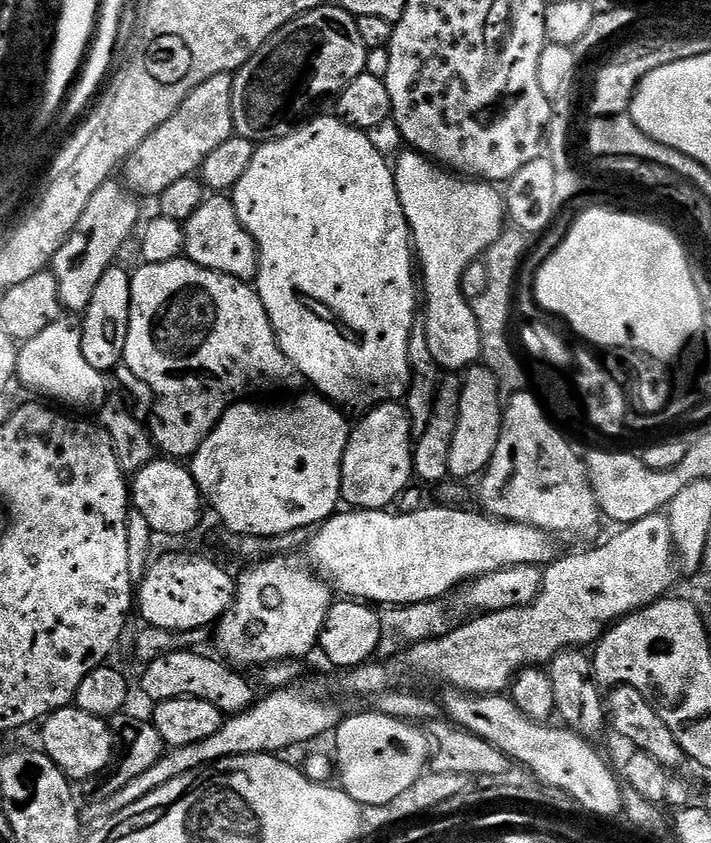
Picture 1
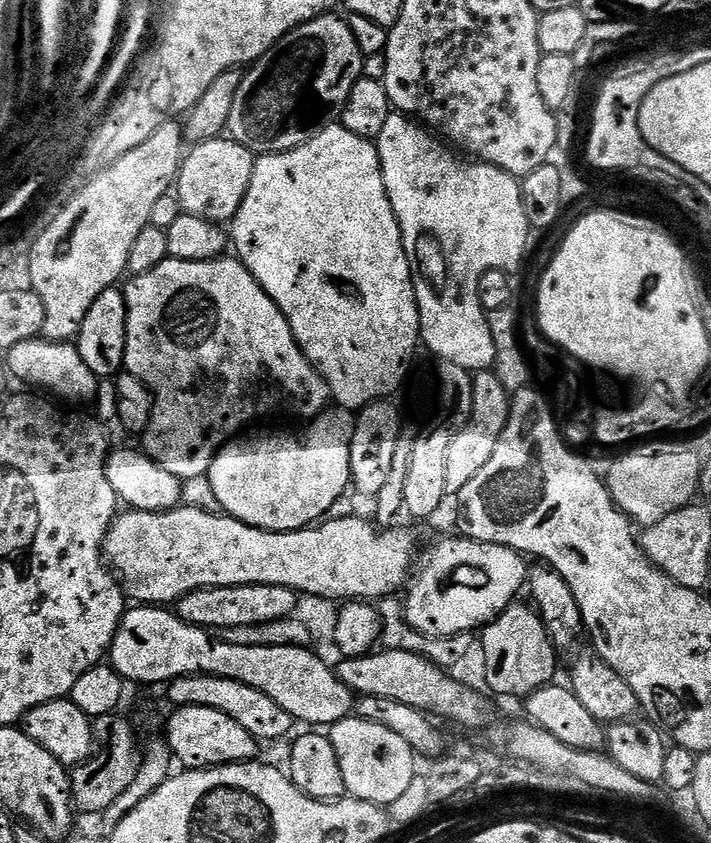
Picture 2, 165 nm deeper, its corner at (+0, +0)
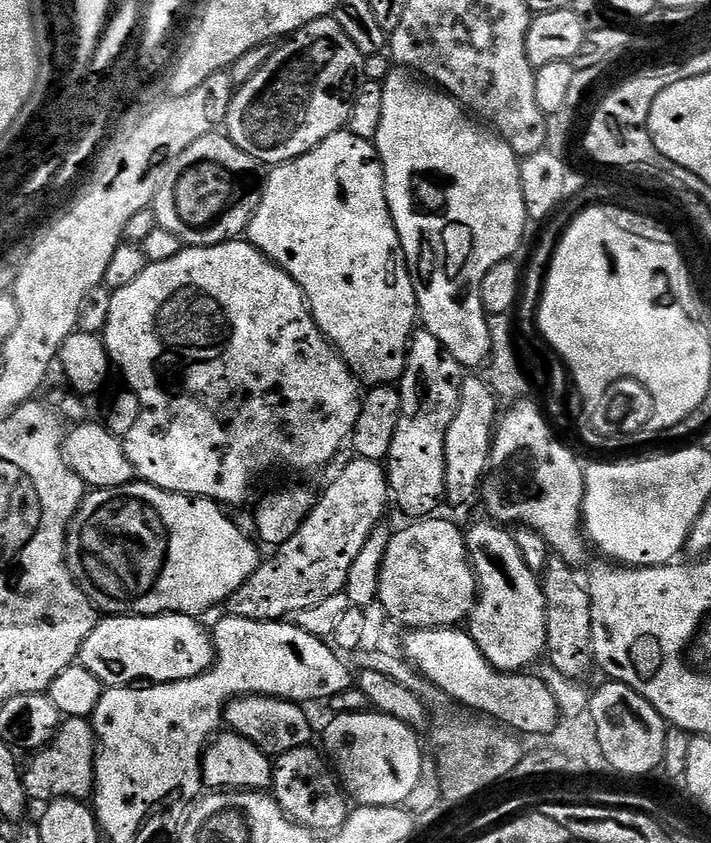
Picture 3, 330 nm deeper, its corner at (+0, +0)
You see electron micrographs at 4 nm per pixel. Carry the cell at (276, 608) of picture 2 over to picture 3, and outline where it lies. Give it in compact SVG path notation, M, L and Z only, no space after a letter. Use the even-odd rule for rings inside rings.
M379 460L352 461L332 480L332 485L324 492L324 497L313 503L312 511L305 518L285 544L279 545L277 556L263 561L251 578L244 583L226 602L226 612L229 616L241 616L251 620L284 620L292 618L296 612L310 610L325 602L328 598L343 593L346 586L346 574L350 574L350 566L366 546L366 540L376 528L381 527L384 511L390 508L390 489L385 465Z

